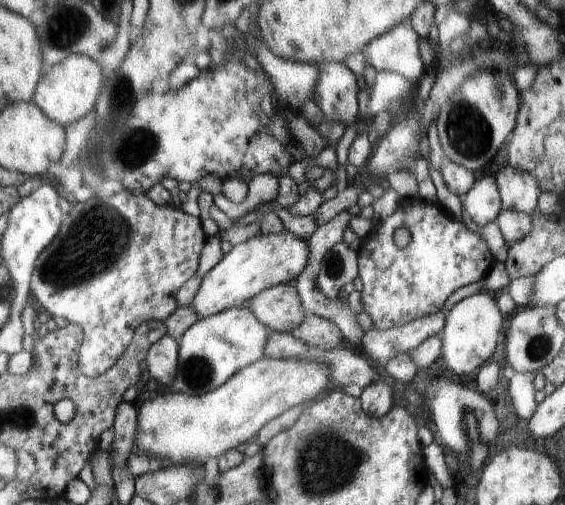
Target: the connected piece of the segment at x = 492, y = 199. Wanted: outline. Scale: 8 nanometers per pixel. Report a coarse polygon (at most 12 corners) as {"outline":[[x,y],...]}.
{"outline":[[494,176],[477,180],[462,198],[477,225],[495,221],[501,197]]}

